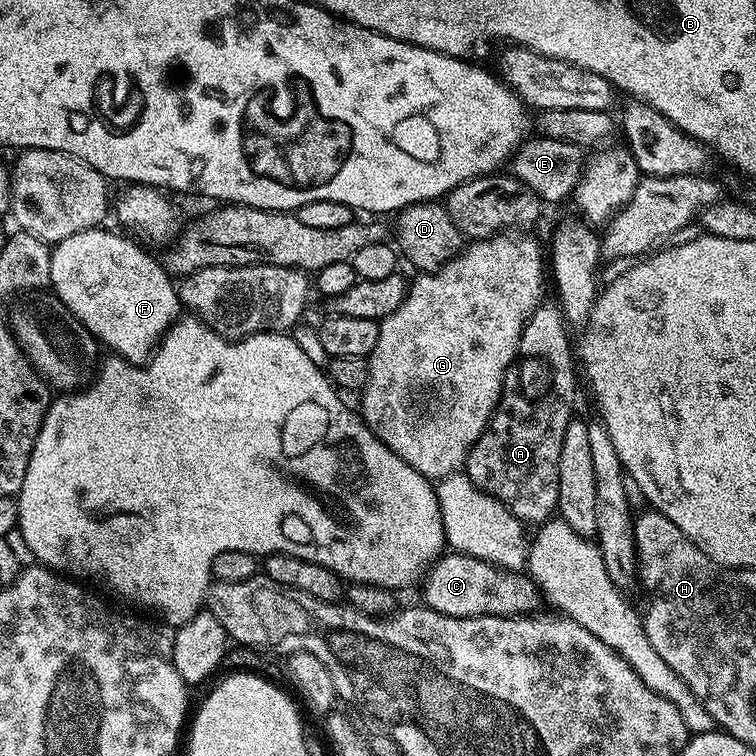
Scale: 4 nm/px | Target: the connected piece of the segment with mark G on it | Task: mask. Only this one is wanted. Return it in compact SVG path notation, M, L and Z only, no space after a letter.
M497 234L489 236L487 240L473 239L459 256L449 260L439 272L417 275L417 280L413 279L409 283L408 293L402 306L398 306L398 310L394 310L394 314L390 314L385 320L379 321L378 343L374 345L374 350L366 358L368 361L368 381L359 397L359 399L361 398L359 411L370 431L386 447L394 450L394 454L398 454L398 458L402 458L410 466L414 466L414 470L418 470L433 482L439 482L452 472L461 471L465 467L468 451L484 433L484 427L488 425L493 410L500 402L500 393L504 391L504 376L511 364L516 361L516 353L520 350L522 330L526 326L528 317L545 299L546 252L545 249L544 252L540 249L540 244L534 237L528 235L532 234Z

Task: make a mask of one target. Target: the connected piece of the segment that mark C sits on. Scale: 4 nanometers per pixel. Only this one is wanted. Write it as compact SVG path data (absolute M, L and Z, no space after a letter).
M453 550L445 551L440 559L434 561L423 577L423 584L423 603L438 614L454 618L532 614L542 603L540 589L531 576L523 571L501 568L482 558Z

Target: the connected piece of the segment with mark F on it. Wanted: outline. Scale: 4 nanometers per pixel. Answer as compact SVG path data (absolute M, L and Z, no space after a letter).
M99 226L82 230L55 244L50 258L50 288L60 303L74 318L78 318L78 322L82 322L82 326L86 326L86 330L90 330L103 347L105 344L112 348L108 350L132 364L143 365L156 351L168 327L181 315L180 293L167 267L161 261L159 264L147 252L147 247L141 246L131 235L119 236L116 232L107 232L105 228Z

